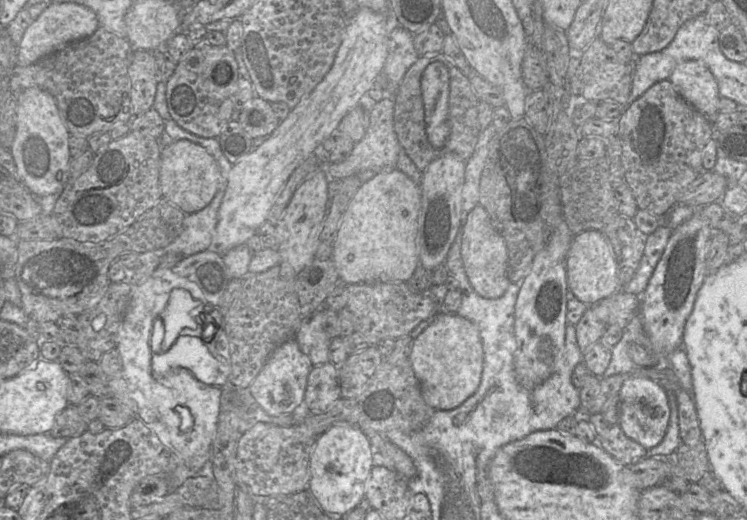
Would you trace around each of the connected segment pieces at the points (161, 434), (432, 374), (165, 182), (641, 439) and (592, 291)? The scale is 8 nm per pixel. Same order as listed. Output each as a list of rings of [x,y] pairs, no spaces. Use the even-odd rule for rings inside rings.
[[[157,268],[153,276],[148,278],[142,284],[133,287],[124,319],[118,330],[115,348],[121,357],[123,374],[127,381],[131,397],[136,402],[137,418],[139,418],[147,427],[152,429],[163,443],[168,445],[176,454],[178,454],[190,470],[194,472],[202,472],[211,458],[212,444],[217,432],[219,414],[222,405],[222,388],[200,382],[186,368],[174,368],[162,377],[155,376],[151,369],[151,357],[153,353],[150,347],[150,338],[153,323],[160,317],[165,309],[170,297],[170,292],[174,288],[187,290],[194,299],[201,301],[204,304],[204,307],[209,306],[207,303],[208,300],[196,283],[179,276],[172,269]]]
[[[440,311],[435,322],[414,339],[409,360],[427,405],[434,410],[456,409],[481,383],[484,353],[479,330],[457,313]]]
[[[161,140],[160,187],[162,197],[191,214],[205,208],[218,190],[219,169],[214,157],[205,148],[189,140]]]
[[[630,377],[623,383],[619,399],[619,426],[625,435],[647,450],[657,446],[666,434],[670,419],[670,406],[665,388],[650,378]]]
[[[597,230],[574,235],[566,256],[568,289],[581,302],[593,306],[619,290],[618,264],[608,239]]]

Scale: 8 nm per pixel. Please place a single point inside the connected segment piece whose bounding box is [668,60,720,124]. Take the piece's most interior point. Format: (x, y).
(696, 84)

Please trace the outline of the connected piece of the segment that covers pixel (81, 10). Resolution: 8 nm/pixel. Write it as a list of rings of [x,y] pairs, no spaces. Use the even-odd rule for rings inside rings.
[[[51,3],[26,29],[17,46],[17,66],[28,66],[66,45],[90,37],[100,26],[96,14],[76,3]]]

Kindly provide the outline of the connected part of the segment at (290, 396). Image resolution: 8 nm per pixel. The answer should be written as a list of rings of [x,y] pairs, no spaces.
[[[292,338],[270,354],[248,390],[265,414],[289,415],[304,401],[307,379],[312,367],[314,366],[301,351],[296,339]]]

